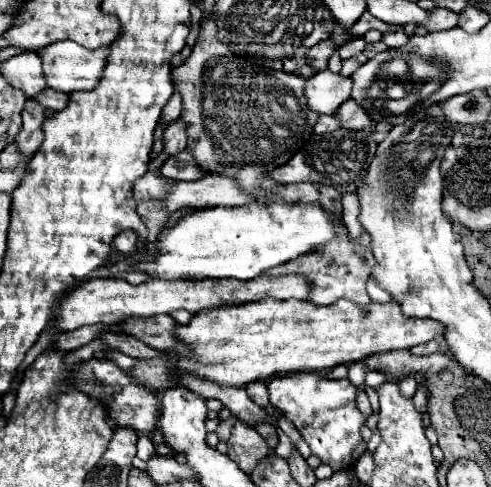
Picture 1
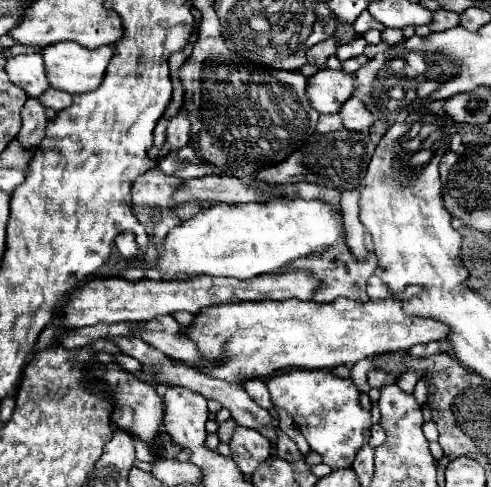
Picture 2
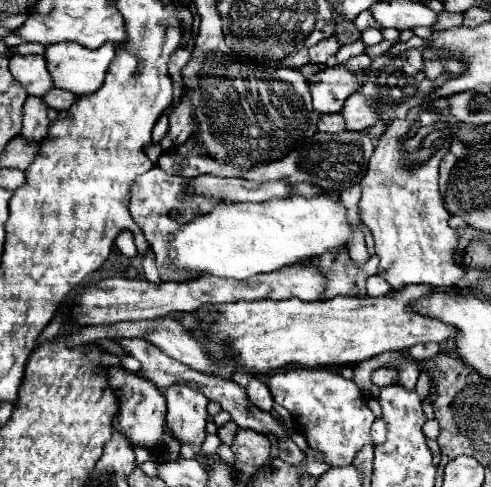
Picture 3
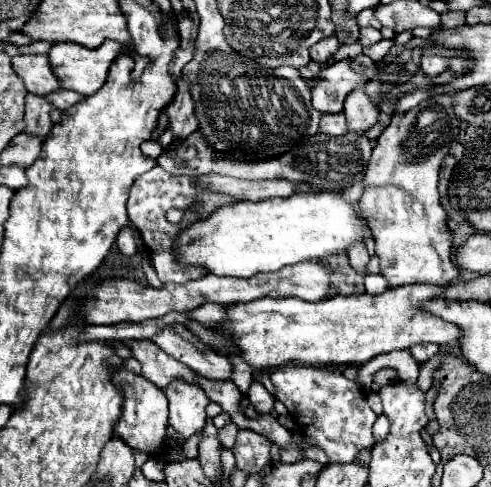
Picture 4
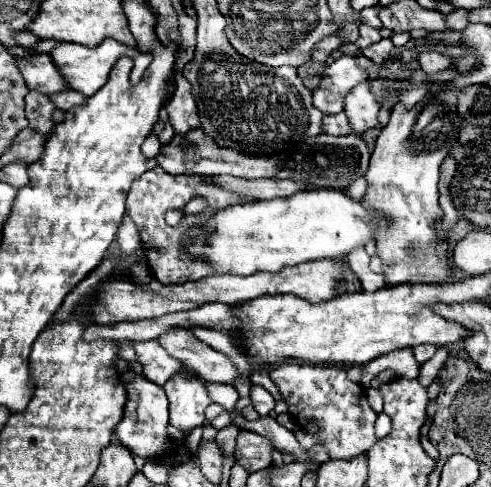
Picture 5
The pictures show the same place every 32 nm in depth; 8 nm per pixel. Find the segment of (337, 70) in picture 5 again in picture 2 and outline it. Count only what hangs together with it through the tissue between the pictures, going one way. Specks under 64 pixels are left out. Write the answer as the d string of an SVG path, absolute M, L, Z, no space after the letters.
M318 70L312 78L308 78L308 98L314 110L320 114L336 114L340 106L352 96L354 78L344 74L342 70Z

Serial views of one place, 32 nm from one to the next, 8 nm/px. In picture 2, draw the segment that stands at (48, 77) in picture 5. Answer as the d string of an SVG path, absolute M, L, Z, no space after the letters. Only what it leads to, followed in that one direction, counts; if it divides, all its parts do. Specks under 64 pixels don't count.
M20 54L6 62L4 66L10 82L20 86L28 96L40 96L40 92L48 90L48 78L44 72L44 62L40 54Z

